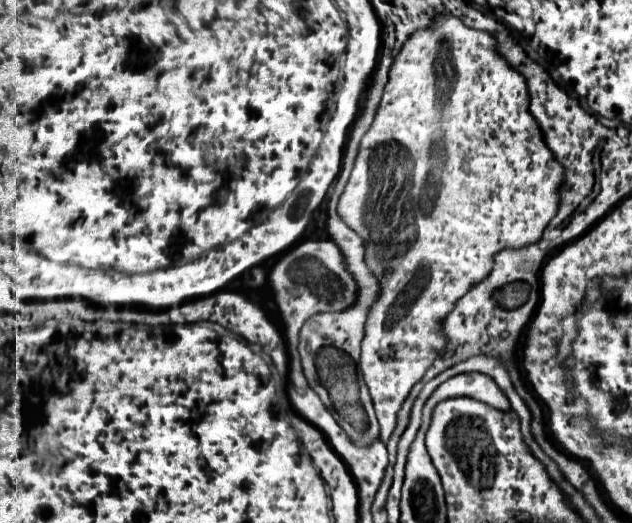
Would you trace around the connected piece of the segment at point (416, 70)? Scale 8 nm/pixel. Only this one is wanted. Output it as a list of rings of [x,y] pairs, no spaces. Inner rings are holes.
[[[453,16],[437,17],[431,28],[417,32],[415,36],[411,36],[405,42],[407,52],[403,48],[399,58],[395,60],[395,66],[391,68],[391,78],[385,86],[385,94],[383,94],[383,100],[379,104],[377,116],[375,116],[369,132],[361,140],[355,168],[352,169],[351,178],[349,178],[345,192],[339,200],[339,216],[343,218],[343,222],[347,222],[347,226],[351,226],[355,232],[359,232],[367,240],[367,266],[383,282],[383,294],[379,296],[379,302],[375,302],[375,310],[371,310],[371,318],[367,318],[361,360],[359,360],[359,370],[363,374],[363,380],[369,388],[369,394],[371,394],[371,400],[373,400],[373,406],[377,412],[377,420],[381,426],[379,438],[383,444],[387,444],[391,432],[395,430],[397,412],[401,410],[401,404],[409,396],[411,388],[423,378],[425,370],[433,364],[437,352],[443,350],[443,346],[445,346],[447,338],[443,338],[443,332],[439,330],[439,322],[453,310],[455,302],[475,282],[479,282],[481,278],[487,276],[487,272],[491,270],[491,258],[495,254],[499,254],[499,250],[519,248],[519,246],[527,246],[527,244],[539,240],[539,234],[543,234],[547,222],[555,216],[555,210],[559,206],[559,182],[563,180],[563,174],[565,174],[563,168],[547,152],[547,146],[543,146],[543,134],[541,134],[539,126],[535,126],[535,120],[531,118],[531,114],[527,112],[527,84],[523,82],[523,76],[519,72],[511,70],[511,66],[507,66],[507,62],[503,62],[503,58],[499,58],[499,54],[495,52],[495,38],[491,38],[491,34],[479,32],[479,30],[467,30],[467,26],[463,26],[463,22],[457,22],[457,24],[455,22],[457,22],[457,18]],[[405,84],[411,84],[411,104],[407,104],[407,108],[405,108]],[[463,164],[469,168],[469,172],[463,170]]]

